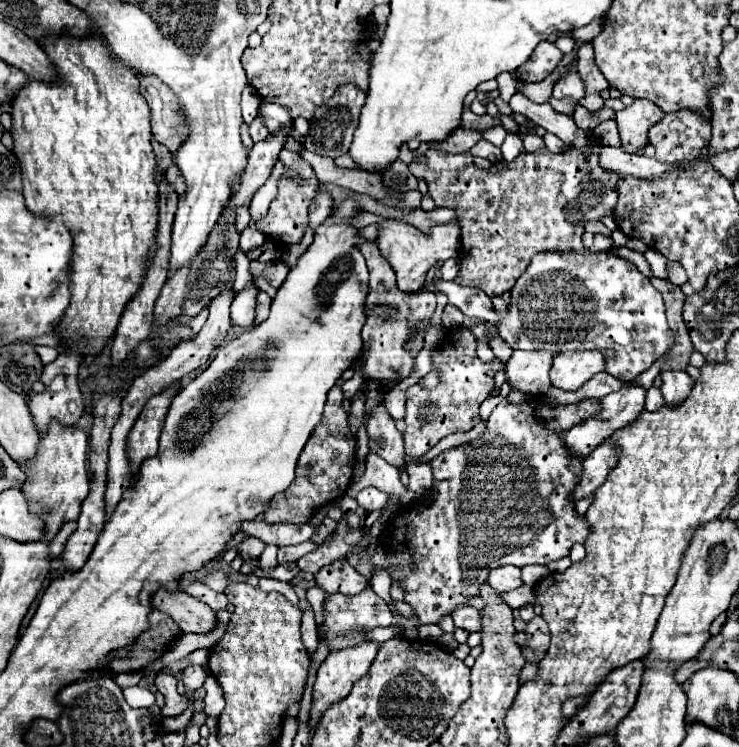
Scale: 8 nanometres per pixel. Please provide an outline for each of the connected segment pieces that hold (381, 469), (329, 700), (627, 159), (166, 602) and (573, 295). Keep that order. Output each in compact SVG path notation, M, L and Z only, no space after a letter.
M371 452L370 455L367 455L364 475L357 481L352 481L345 494L350 497L356 497L364 487L382 487L384 493L398 495L402 499L402 503L410 503L410 501L418 499L408 487L404 487L400 483L398 469Z
M364 643L364 645L358 645L356 649L342 649L342 651L336 651L336 653L330 653L326 657L326 661L320 665L318 669L318 675L316 675L316 683L314 683L314 689L312 689L312 709L310 709L310 721L308 721L308 727L310 731L314 731L322 719L322 715L332 707L336 705L338 701L342 701L344 697L348 697L354 681L358 681L362 675L368 673L374 657L378 653L378 643Z
M596 145L598 153L598 163L604 171L612 171L616 175L634 175L634 177L644 177L652 179L656 175L662 175L664 171L672 169L672 165L664 165L656 161L654 157L644 157L644 155L628 155L622 149L614 147L600 147Z
M160 589L154 595L154 607L168 613L184 633L210 633L218 623L216 613L208 609L206 603L196 601L182 591L166 593Z
M544 251L536 253L532 257L528 269L520 275L516 285L512 287L512 299L508 303L508 313L499 317L492 305L492 301L486 297L480 289L468 289L460 287L454 281L440 279L434 283L452 305L456 305L468 319L496 325L500 331L500 337L512 347L512 349L524 349L524 351L550 351L550 353L562 353L562 351L600 351L606 361L606 373L620 381L632 381L650 365L660 359L666 349L674 345L674 335L666 323L664 315L664 301L660 291L656 291L648 277L644 277L638 267L618 257L612 251L602 253L588 253L582 251Z

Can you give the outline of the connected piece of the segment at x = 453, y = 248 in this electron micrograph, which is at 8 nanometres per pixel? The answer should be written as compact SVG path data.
M386 219L382 223L380 235L378 235L378 249L382 257L390 263L390 267L396 273L398 289L404 293L416 293L420 291L426 283L426 273L436 261L446 261L448 257L458 257L460 249L460 225L450 223L450 225L434 225L432 233L426 237L422 231L418 231L412 225Z

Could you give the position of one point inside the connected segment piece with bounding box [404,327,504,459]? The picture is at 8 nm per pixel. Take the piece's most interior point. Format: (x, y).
(465, 381)

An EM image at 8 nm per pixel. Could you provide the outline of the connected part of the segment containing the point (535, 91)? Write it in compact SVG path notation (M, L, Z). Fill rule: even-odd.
M558 67L550 77L540 83L518 83L518 91L522 91L534 103L546 103L552 95L552 87L568 73L568 67Z

